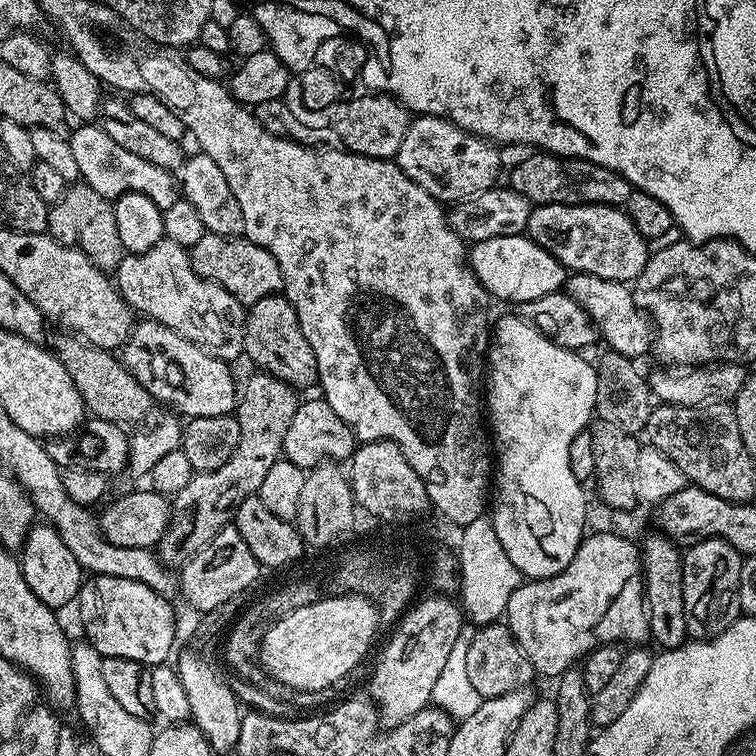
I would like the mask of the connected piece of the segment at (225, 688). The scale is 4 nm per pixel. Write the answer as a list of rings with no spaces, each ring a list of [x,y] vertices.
[[[184,652],[174,660],[176,673],[182,678],[182,687],[190,698],[190,720],[196,728],[202,730],[206,742],[217,754],[235,753],[238,734],[242,730],[244,716],[240,712],[240,700],[236,692],[220,677],[220,672],[208,660],[203,660],[196,652]]]

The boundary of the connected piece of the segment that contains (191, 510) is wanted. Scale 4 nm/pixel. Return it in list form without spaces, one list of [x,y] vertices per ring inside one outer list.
[[[257,371],[248,381],[243,381],[238,396],[235,418],[240,431],[238,450],[230,454],[226,466],[213,472],[198,472],[178,495],[171,497],[172,518],[158,545],[158,555],[169,566],[183,565],[198,550],[205,548],[224,528],[233,523],[236,507],[248,496],[255,496],[266,478],[266,470],[281,459],[286,430],[296,413],[297,389],[278,376]]]

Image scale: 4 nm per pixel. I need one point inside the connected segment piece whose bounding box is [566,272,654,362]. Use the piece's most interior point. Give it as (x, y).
(628, 330)

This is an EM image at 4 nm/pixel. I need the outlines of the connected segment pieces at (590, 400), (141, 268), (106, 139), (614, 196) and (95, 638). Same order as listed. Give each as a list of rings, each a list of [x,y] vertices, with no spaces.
[[[519,314],[504,316],[500,321],[495,321],[490,332],[490,343],[488,355],[486,357],[486,416],[492,419],[491,431],[494,433],[494,440],[500,443],[500,456],[498,452],[498,463],[494,468],[494,492],[496,488],[496,505],[490,508],[490,519],[494,530],[498,534],[498,542],[502,542],[502,550],[506,550],[506,555],[510,557],[510,562],[518,566],[521,577],[543,578],[546,576],[556,576],[566,566],[570,566],[570,558],[578,550],[581,540],[586,535],[584,529],[584,515],[588,512],[588,504],[584,501],[585,485],[574,474],[570,474],[570,442],[578,438],[578,434],[585,431],[591,425],[596,410],[596,391],[598,382],[596,381],[595,367],[583,360],[580,352],[571,352],[568,348],[558,346],[551,338],[537,330],[535,324],[525,320]]]
[[[165,238],[158,242],[158,246],[150,246],[150,250],[145,252],[127,253],[124,261],[116,268],[114,283],[133,313],[157,320],[162,326],[182,334],[182,338],[205,348],[214,358],[229,362],[241,359],[244,351],[245,305],[240,304],[238,298],[230,294],[230,290],[218,286],[218,282],[210,282],[198,275],[192,268],[189,249],[183,248],[178,242]]]
[[[81,123],[73,130],[72,136],[67,137],[67,141],[78,161],[80,180],[98,190],[98,194],[106,199],[115,201],[122,194],[137,192],[146,194],[154,206],[163,209],[174,206],[174,202],[181,199],[177,177],[169,169],[154,166],[154,162],[146,162],[146,158],[138,158],[138,154],[130,154],[130,150],[118,146],[118,142],[114,142],[114,138],[110,138],[110,134],[106,134],[99,123]]]
[[[533,151],[532,156],[520,160],[512,168],[512,180],[510,187],[518,194],[522,194],[533,204],[601,204],[602,206],[614,206],[624,208],[628,203],[630,194],[634,191],[630,182],[622,174],[610,170],[606,166],[598,166],[598,162],[579,160],[573,156],[553,156],[551,152]]]
[[[93,575],[80,586],[79,604],[87,643],[94,645],[101,656],[130,658],[151,666],[165,663],[173,655],[172,644],[177,643],[174,608],[150,586],[130,578]]]

